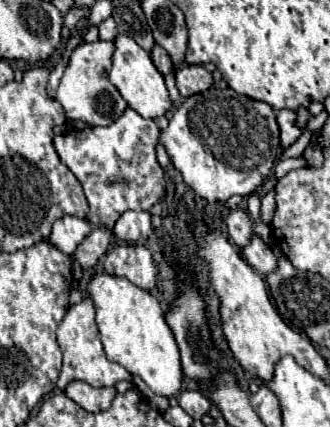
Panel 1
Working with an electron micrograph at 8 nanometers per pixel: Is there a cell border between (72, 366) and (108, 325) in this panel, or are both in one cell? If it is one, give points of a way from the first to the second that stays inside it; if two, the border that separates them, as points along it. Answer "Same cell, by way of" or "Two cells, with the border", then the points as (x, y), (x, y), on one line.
Two cells, with the border (85, 295), (88, 295), (95, 304), (95, 321), (107, 359), (122, 365), (132, 376)

